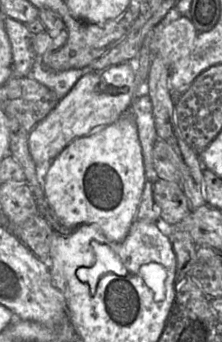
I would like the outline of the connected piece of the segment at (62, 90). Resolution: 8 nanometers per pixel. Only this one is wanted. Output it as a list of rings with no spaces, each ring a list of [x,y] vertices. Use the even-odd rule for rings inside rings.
[[[37,57],[32,70],[29,72],[29,78],[34,78],[53,91],[58,99],[63,99],[73,88],[75,83],[84,74],[91,71],[94,70],[90,67],[85,67],[53,72],[43,65],[40,57]]]

